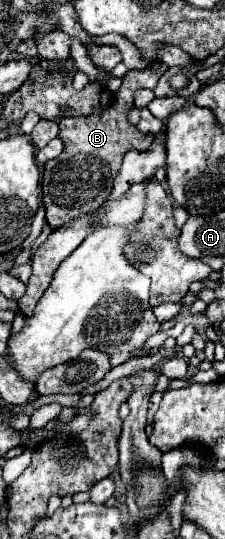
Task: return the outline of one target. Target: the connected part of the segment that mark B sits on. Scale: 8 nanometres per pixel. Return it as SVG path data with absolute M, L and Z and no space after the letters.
M152 61L144 71L134 69L122 79L116 101L102 113L102 117L64 117L58 121L58 137L64 141L64 151L60 157L46 163L42 173L42 203L46 207L46 221L52 229L58 229L74 217L102 205L112 191L112 179L120 169L122 157L132 149L152 145L154 137L142 135L132 123L128 123L128 113L134 107L134 93L138 89L156 87L162 75L164 65Z

